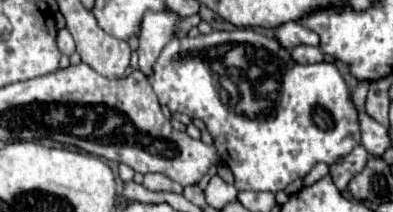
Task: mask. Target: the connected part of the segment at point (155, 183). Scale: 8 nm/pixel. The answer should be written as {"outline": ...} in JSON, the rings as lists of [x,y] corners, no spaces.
{"outline":[[[148,173],[144,175],[144,183],[146,189],[150,191],[172,191],[172,193],[182,193],[182,185],[172,181],[170,177],[162,175],[162,173]]]}

